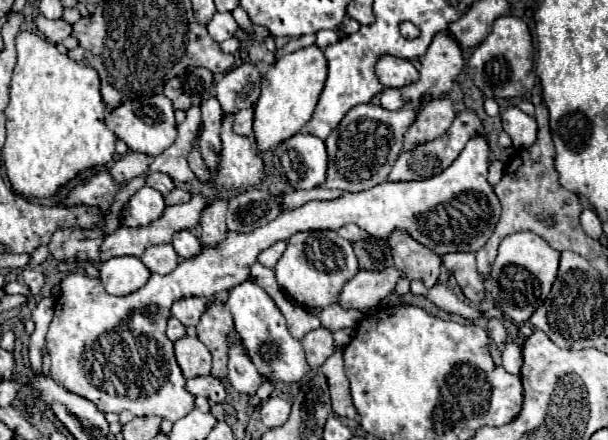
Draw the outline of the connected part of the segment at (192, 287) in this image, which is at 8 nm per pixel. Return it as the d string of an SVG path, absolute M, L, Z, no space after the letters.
M477 132L457 160L445 168L441 174L427 180L411 180L411 182L383 182L375 188L357 192L357 194L341 194L335 200L311 200L295 210L281 212L273 222L253 230L253 232L227 232L225 240L217 246L203 246L199 256L191 260L181 260L177 268L169 274L151 274L149 282L133 294L127 296L111 296L105 292L101 280L89 278L81 272L73 272L63 278L61 294L55 302L55 316L47 330L47 352L51 358L51 378L63 386L65 390L91 400L101 412L123 412L129 410L135 416L161 416L171 422L193 410L195 396L185 392L185 378L177 366L173 342L167 338L167 318L171 304L179 298L187 296L213 296L221 290L231 290L233 286L245 282L249 278L249 268L257 262L259 252L275 244L277 240L289 240L295 232L305 230L339 230L345 224L357 224L367 234L375 238L389 238L391 232L403 230L419 244L431 248L435 254L443 256L449 252L477 252L485 246L489 236L493 234L499 216L501 204L493 192L493 186L487 182L489 168L489 134Z

